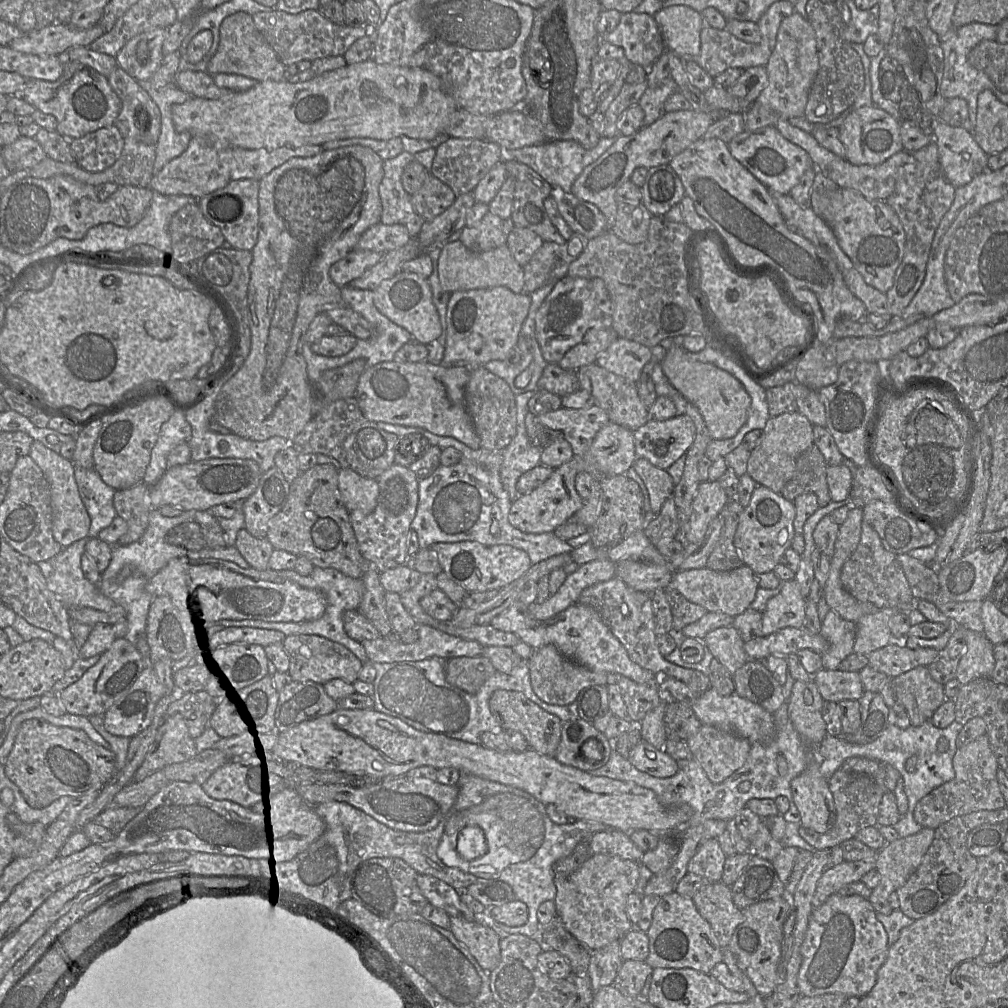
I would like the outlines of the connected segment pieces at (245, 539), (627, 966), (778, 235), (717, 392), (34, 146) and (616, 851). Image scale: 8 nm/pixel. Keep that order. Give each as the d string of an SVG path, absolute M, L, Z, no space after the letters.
M244 527L237 534L235 546L251 567L258 570L269 568L269 559L274 547L266 537L253 536Z
M623 960L617 973L615 985L629 998L642 997L641 991L653 968L645 960Z
M701 138L676 155L668 165L680 178L696 212L723 236L735 259L746 266L769 267L777 271L795 298L815 313L818 343L829 344L834 339L835 323L840 316L848 316L853 321L865 320L866 307L848 289L836 262L821 248L787 227L770 191L731 155L727 143L720 139Z
M675 344L666 351L661 367L671 385L699 410L712 439L732 438L746 423L751 398L741 382L730 373L713 364L689 358L686 349Z
M23 136L2 147L1 153L10 173L32 168L47 157L34 138Z
M612 828L594 833L589 838L589 844L593 854L616 855L636 862L640 862L644 853L627 833Z

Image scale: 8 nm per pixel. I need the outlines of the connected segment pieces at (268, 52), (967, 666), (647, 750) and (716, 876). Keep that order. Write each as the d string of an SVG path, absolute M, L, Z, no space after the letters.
M237 12L226 17L220 26L220 42L215 55L207 64L206 72L211 76L220 73L237 74L257 82L287 80L287 66L256 29L252 15Z
M966 629L966 649L959 659L956 679L965 685L979 678L988 678L994 666L994 644L984 633Z
M645 740L636 744L628 759L638 770L657 778L671 777L678 771L676 760Z
M711 838L690 859L688 872L703 876L709 881L721 881L726 858L718 839Z

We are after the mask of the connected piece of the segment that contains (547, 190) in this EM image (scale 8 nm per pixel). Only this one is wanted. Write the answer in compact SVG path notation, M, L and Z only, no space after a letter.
M516 160L505 161L509 177L515 179L515 198L512 220L515 227L527 228L539 235L544 242L565 244L544 207L544 200L551 195L552 186L537 172Z

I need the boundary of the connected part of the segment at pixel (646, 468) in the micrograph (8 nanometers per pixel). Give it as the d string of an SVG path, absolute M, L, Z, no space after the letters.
M637 457L632 465L643 480L650 500L651 512L658 514L665 501L673 495L675 484L670 474L652 465L647 459Z

